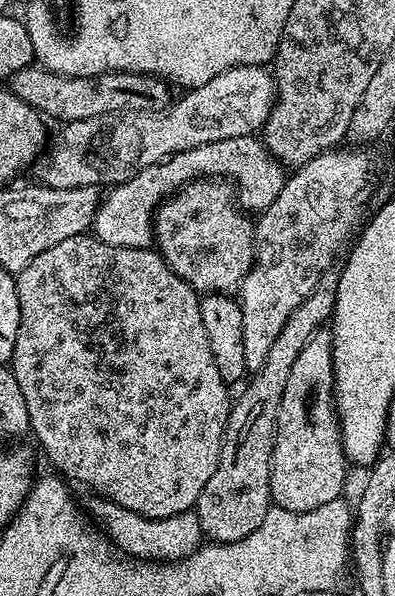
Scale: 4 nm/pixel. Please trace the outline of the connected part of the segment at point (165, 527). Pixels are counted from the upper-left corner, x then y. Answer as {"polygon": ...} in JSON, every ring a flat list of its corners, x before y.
{"polygon":[[94,497,94,500,90,503,90,511,89,514,97,520,101,530,121,550,125,551,127,555,137,557,143,561,177,561,185,559,186,556,198,549,200,540,203,538,202,526,196,521,178,523,182,521,145,519,144,516,124,509,118,503,114,503,105,497]]}

